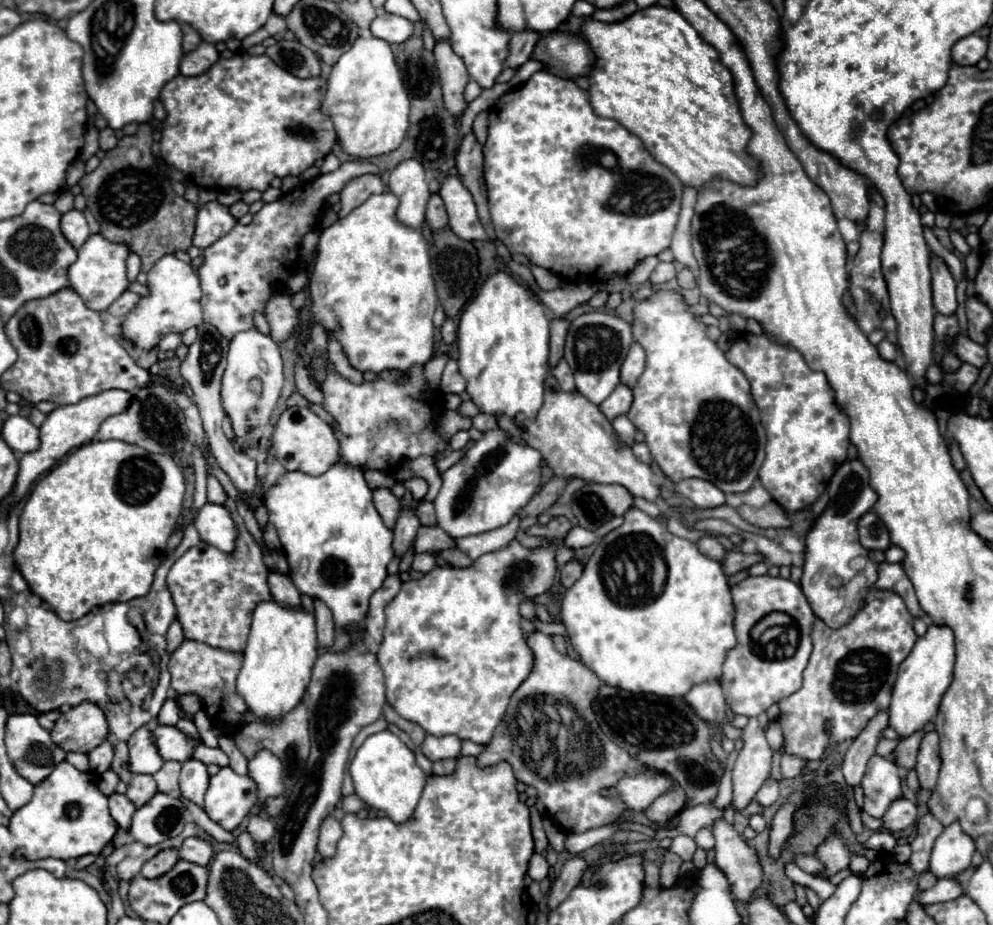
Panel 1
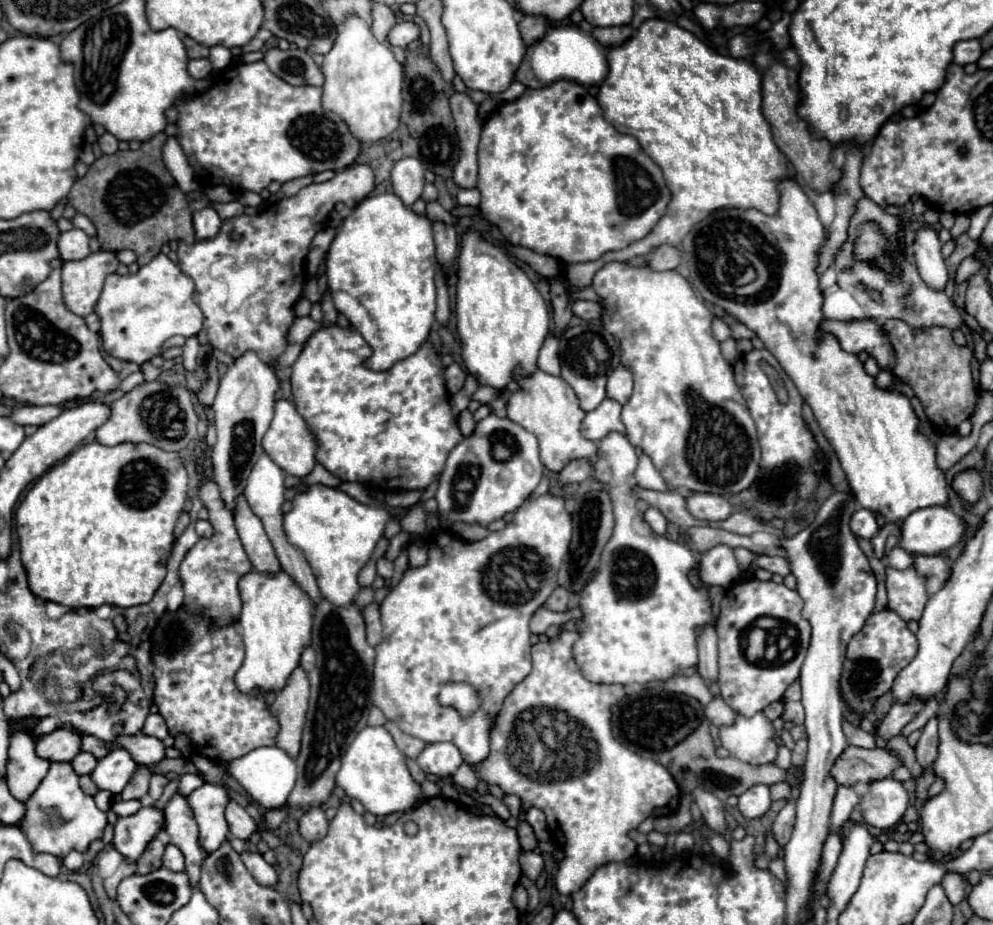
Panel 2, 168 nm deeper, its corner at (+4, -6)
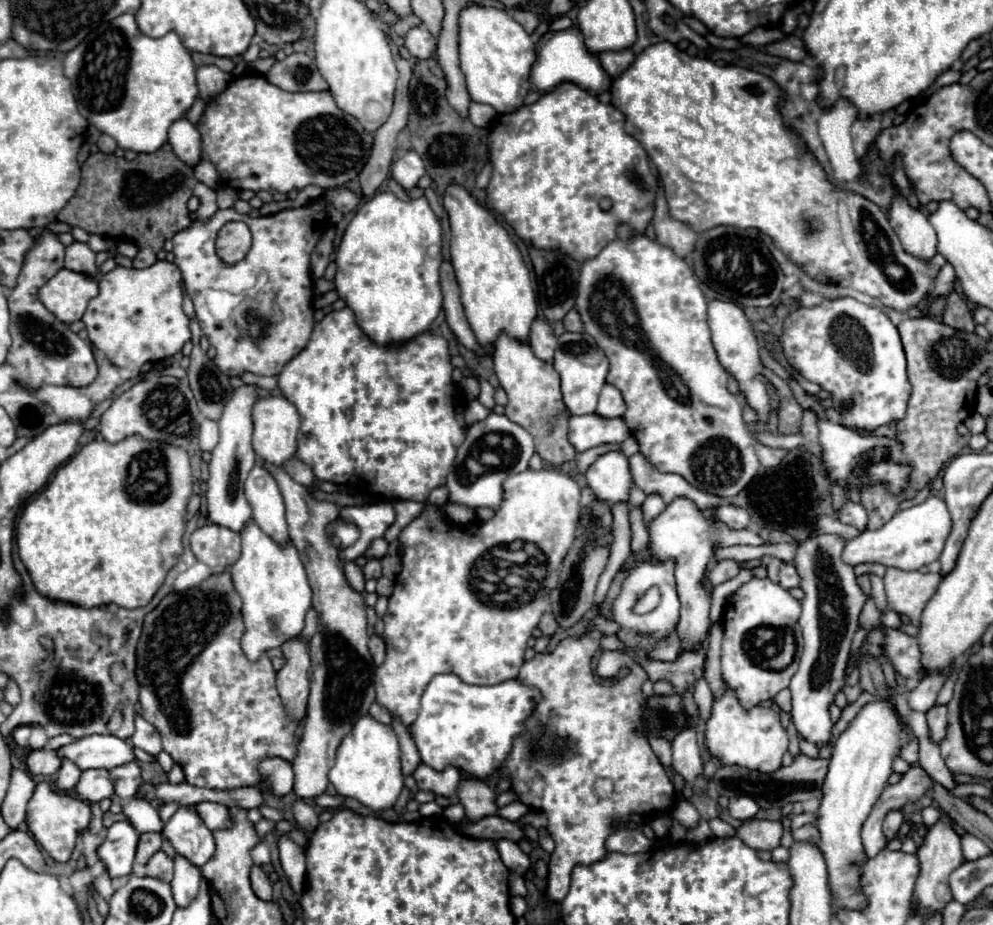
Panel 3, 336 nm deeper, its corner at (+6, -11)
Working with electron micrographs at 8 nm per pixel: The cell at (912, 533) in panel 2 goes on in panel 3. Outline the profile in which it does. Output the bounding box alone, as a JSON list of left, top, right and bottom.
[842,496,950,570]

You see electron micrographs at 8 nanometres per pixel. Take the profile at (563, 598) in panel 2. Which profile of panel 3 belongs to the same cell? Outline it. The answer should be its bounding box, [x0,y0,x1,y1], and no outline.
[538,612,558,636]

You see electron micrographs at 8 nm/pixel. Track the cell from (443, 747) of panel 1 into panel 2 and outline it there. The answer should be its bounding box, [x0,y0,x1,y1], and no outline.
[416,743,462,777]

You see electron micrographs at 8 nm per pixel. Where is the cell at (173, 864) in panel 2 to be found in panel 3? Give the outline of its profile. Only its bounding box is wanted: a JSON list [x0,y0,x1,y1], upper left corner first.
[146,850,174,882]

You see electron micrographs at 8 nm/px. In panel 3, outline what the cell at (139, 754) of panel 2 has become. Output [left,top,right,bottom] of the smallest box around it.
[58,734,136,770]

